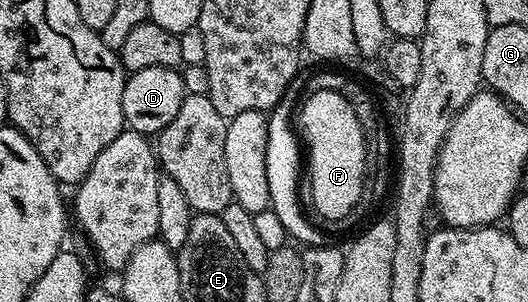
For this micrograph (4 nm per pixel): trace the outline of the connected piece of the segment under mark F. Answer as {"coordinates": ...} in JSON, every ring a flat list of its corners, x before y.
{"coordinates":[[313,90,307,95,304,107,299,107,300,126,304,129,303,141,306,144,306,176,312,185,312,206,328,222,340,222,356,205,360,198,365,197,364,183,366,181,366,167,364,161,368,155,368,148,364,145,364,133,358,116,354,116,354,108,339,94,333,90]]}

